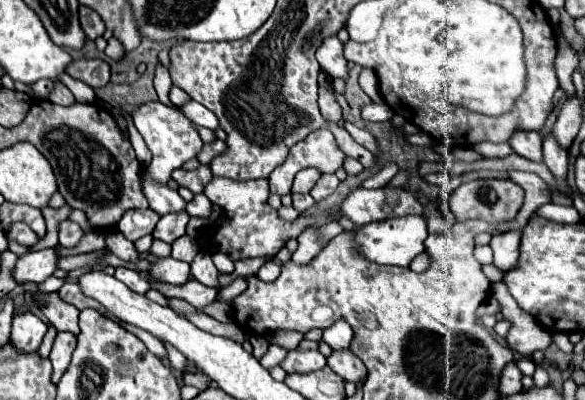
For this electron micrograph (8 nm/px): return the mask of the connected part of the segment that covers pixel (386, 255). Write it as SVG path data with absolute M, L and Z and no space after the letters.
M419 215L389 219L373 225L363 225L357 231L353 231L355 241L359 245L359 253L367 257L369 261L381 263L381 265L397 265L397 267L409 267L411 261L425 251L425 239L427 239L427 225L425 219Z

